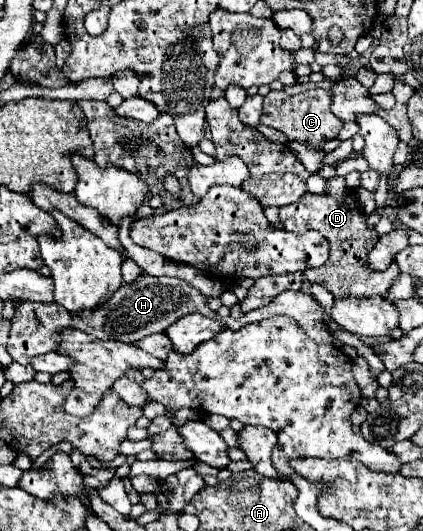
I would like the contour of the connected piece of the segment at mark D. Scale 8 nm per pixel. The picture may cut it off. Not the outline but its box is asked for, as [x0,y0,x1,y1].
[282,177,400,299]

